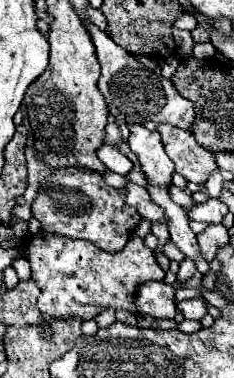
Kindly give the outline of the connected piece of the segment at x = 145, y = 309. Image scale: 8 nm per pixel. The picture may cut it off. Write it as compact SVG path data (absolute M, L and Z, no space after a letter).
M148 282L146 286L140 286L136 306L140 314L150 314L154 318L174 318L176 306L174 306L174 286L168 286L164 282Z

